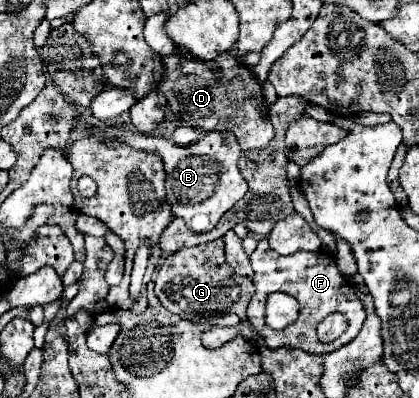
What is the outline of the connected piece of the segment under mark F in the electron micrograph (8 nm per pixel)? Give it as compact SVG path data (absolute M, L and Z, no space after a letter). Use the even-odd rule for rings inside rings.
M260 239L256 251L250 255L250 263L252 263L252 269L254 269L252 283L256 287L252 299L263 299L263 302L261 300L260 302L250 302L247 309L247 317L250 325L254 327L254 331L258 331L262 335L266 347L270 347L270 349L296 347L296 349L302 349L306 353L320 355L320 353L328 353L328 351L334 351L334 349L350 343L358 335L358 331L362 329L362 323L366 319L364 307L362 307L360 299L356 297L354 289L350 287L348 279L338 271L334 259L328 257L326 253L322 253L322 251L314 251L314 253L310 253L310 251L298 251L298 253L294 253L290 257L282 257L282 255L278 255L276 251L272 251L268 247L266 239ZM277 291L294 295L298 299L298 303L300 303L300 315L298 315L296 323L290 325L288 329L282 329L282 331L270 329L264 320L265 295ZM330 313L342 313L342 315L346 315L348 329L336 341L322 343L316 337L316 325L324 317L328 317Z

